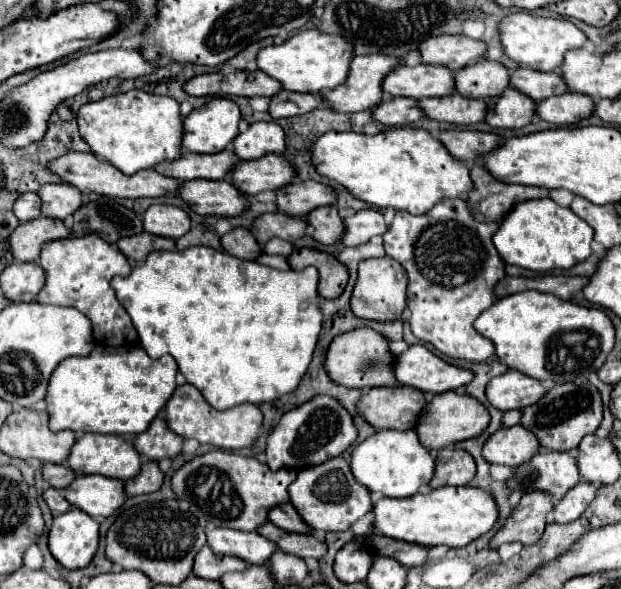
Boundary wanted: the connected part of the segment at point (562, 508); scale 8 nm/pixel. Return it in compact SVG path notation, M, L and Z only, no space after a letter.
M578 483L572 487L572 491L568 491L566 497L554 505L554 523L570 523L572 519L578 519L578 515L582 515L588 503L594 499L596 489L598 487L592 487L590 483Z

